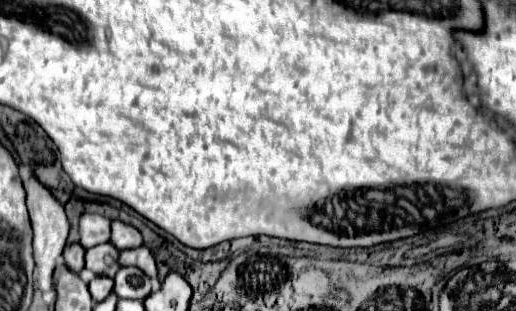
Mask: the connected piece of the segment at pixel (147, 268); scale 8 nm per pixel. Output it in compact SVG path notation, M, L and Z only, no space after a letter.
M146 246L120 252L118 262L120 262L122 266L136 266L136 268L140 268L140 270L142 270L146 276L150 276L152 280L156 280L156 276L158 276L154 256L152 256L152 252L150 252Z

